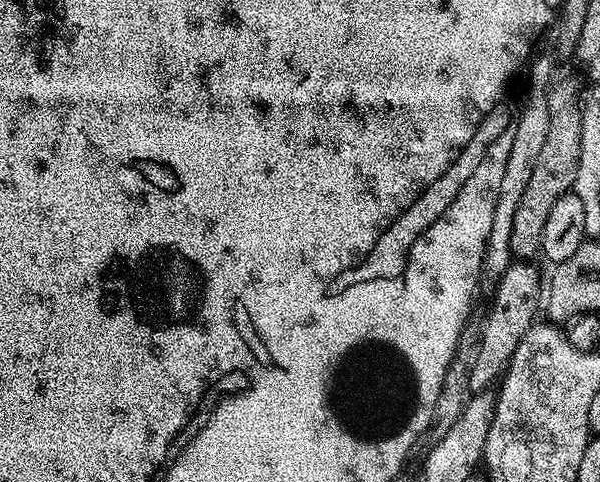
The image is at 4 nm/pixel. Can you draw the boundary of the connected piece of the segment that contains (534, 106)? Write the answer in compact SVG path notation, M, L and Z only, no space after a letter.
M545 54L542 58L534 57L531 69L528 71L529 78L533 81L533 87L529 90L529 99L526 100L525 107L520 107L517 115L517 127L515 136L511 140L511 152L507 156L507 168L503 168L503 184L499 184L499 196L495 200L495 217L491 219L491 236L487 236L485 245L483 278L489 284L496 284L503 276L503 272L507 272L507 268L514 261L511 252L511 220L515 220L519 199L523 196L527 183L531 180L531 172L534 170L536 162L539 161L539 152L543 149L547 128L551 125L547 87L550 85L549 77L553 74L554 55L550 54Z

